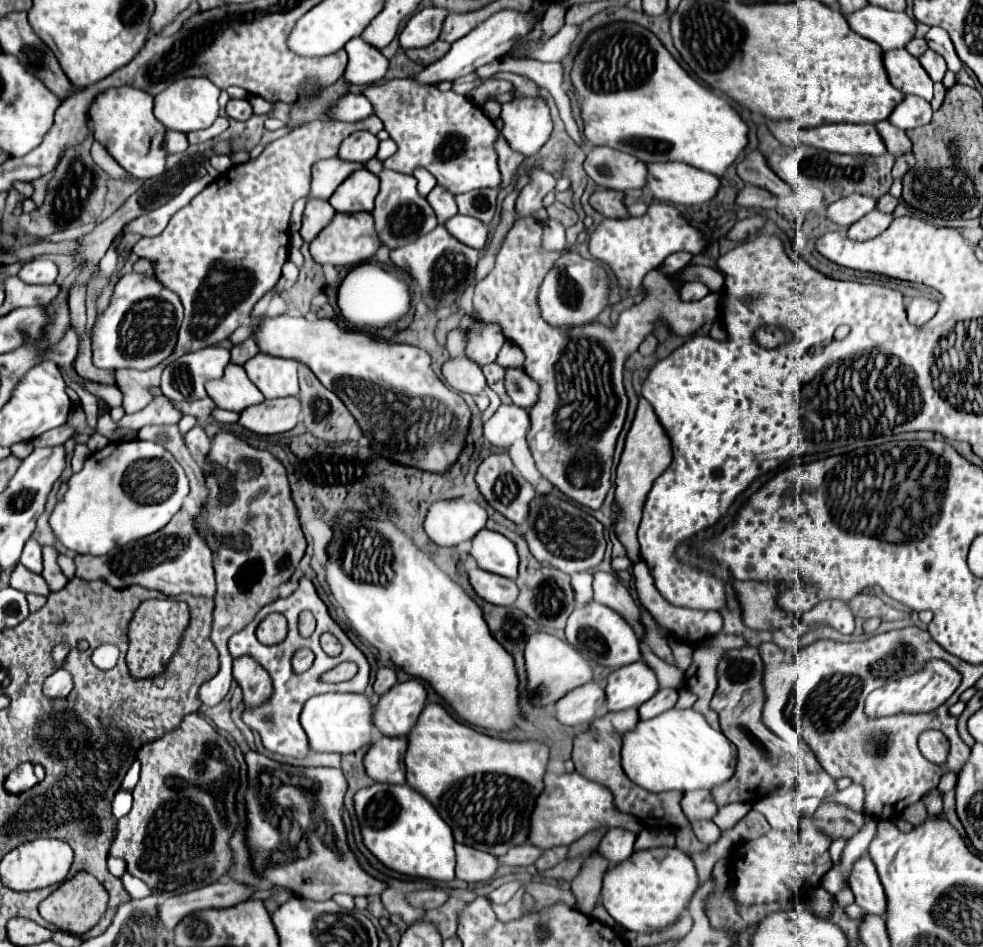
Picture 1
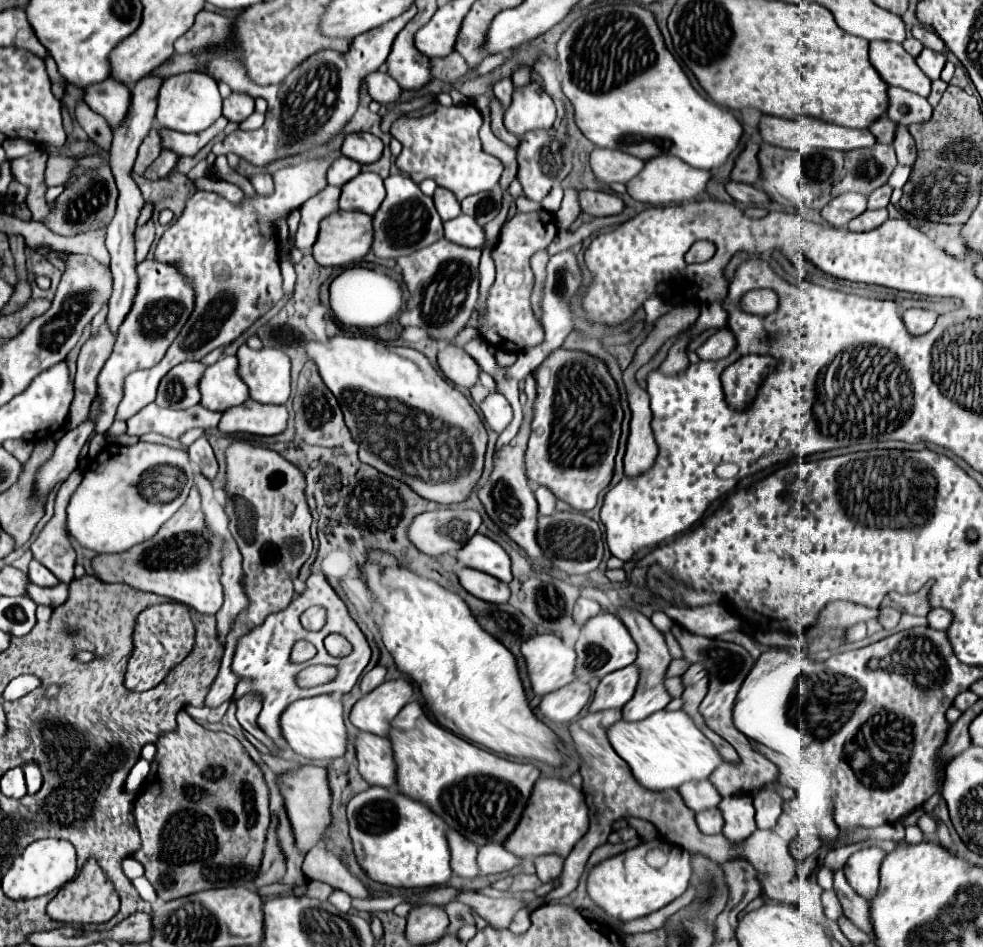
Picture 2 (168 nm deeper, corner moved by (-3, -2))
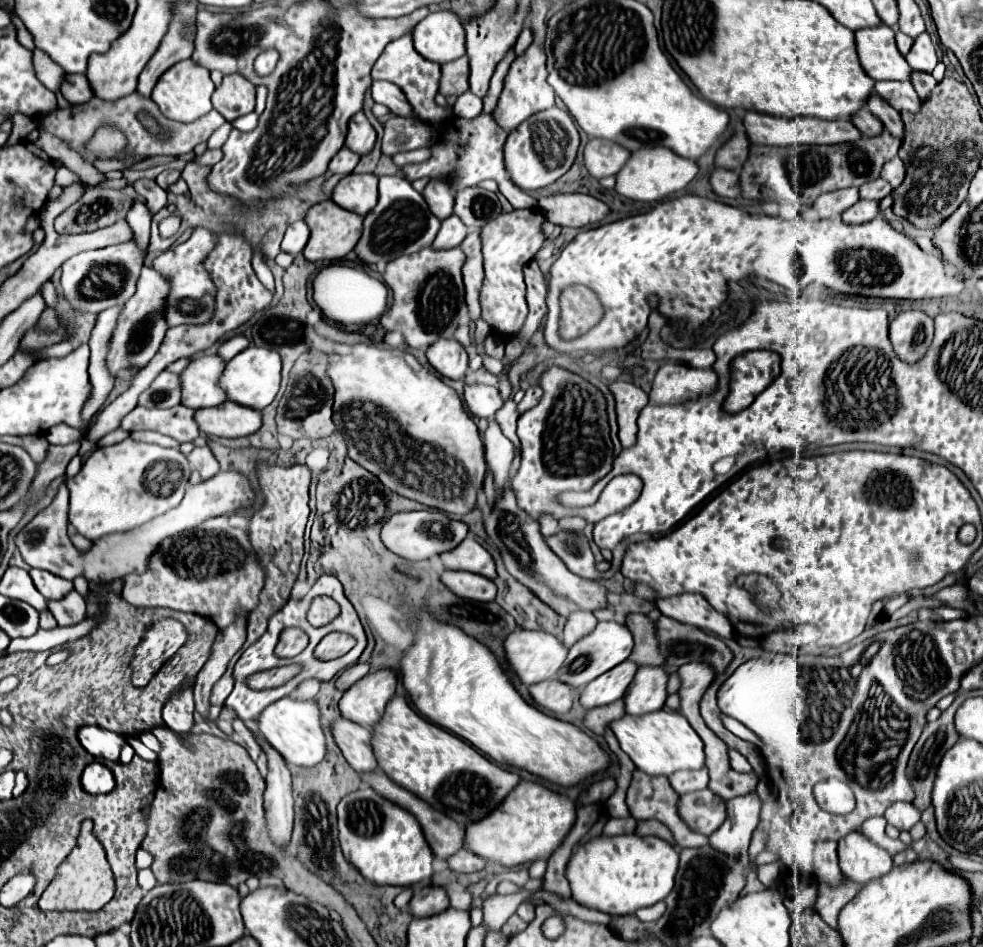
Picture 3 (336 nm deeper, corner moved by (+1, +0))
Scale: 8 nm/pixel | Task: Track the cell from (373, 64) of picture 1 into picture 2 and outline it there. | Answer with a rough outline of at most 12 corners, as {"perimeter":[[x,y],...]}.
{"perimeter":[[386,72],[366,78],[372,100],[396,104],[402,88]]}

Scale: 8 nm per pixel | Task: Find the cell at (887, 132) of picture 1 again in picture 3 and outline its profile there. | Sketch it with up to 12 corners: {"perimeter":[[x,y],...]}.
{"perimeter":[[866,106],[852,116],[862,134],[878,136],[884,130]]}

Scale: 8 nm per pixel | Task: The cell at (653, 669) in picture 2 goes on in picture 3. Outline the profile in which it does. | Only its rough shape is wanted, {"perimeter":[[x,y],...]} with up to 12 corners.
{"perimeter":[[638,666],[624,696],[628,716],[660,710],[668,674],[662,666]]}

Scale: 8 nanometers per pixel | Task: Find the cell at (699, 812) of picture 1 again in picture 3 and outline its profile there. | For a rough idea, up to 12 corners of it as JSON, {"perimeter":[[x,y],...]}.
{"perimeter":[[708,770],[674,772],[670,786],[682,796],[708,786]]}

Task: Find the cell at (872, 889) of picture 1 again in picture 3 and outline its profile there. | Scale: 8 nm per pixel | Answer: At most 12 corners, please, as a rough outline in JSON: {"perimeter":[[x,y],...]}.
{"perimeter":[[860,832],[838,840],[842,874],[866,884],[894,866]]}

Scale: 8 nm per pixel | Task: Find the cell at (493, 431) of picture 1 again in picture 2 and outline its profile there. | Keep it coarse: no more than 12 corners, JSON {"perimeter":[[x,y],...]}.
{"perimeter":[[494,392],[480,402],[486,424],[502,432],[512,420],[512,406]]}

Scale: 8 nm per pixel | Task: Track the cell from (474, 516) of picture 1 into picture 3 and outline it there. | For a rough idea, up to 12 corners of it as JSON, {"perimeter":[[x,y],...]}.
{"perimeter":[[440,510],[402,512],[382,542],[406,560],[456,548],[468,524]]}

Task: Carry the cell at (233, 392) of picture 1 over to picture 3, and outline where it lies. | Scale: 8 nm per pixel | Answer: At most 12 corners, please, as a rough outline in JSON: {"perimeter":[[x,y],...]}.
{"perimeter":[[220,356],[190,362],[182,404],[194,410],[224,404]]}

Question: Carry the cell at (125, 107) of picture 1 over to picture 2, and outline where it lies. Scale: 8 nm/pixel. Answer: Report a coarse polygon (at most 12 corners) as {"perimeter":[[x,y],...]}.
{"perimeter":[[114,78],[84,90],[84,102],[116,128],[130,90]]}

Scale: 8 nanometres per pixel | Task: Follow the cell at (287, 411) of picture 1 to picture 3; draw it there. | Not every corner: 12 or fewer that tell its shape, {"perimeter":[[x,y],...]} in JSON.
{"perimeter":[[236,402],[196,412],[200,432],[250,436],[262,412]]}

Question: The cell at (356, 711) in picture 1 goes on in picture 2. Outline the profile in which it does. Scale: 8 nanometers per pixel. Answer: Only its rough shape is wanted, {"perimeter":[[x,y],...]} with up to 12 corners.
{"perimeter":[[292,702],[282,738],[308,760],[346,750],[342,702]]}

